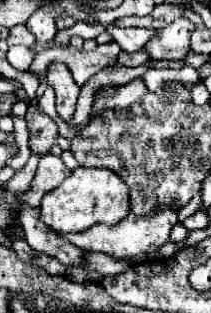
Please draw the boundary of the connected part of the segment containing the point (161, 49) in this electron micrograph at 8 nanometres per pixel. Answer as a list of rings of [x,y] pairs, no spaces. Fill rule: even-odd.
[[[175,19],[159,29],[143,47],[151,59],[183,59],[189,51],[189,37],[195,25],[189,19]]]

